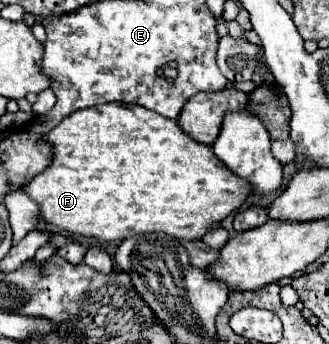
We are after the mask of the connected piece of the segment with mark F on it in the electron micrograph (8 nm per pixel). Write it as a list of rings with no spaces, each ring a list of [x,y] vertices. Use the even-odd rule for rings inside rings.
[[[108,102],[100,106],[92,106],[72,112],[68,118],[64,118],[52,132],[48,132],[44,136],[46,144],[52,146],[52,160],[50,166],[36,174],[28,184],[24,184],[24,192],[38,204],[40,208],[40,216],[46,224],[58,228],[58,230],[66,230],[70,234],[82,234],[82,236],[92,236],[98,240],[106,240],[106,242],[114,242],[114,240],[126,240],[130,236],[136,236],[140,232],[164,232],[168,236],[174,236],[178,240],[192,240],[192,238],[202,238],[208,228],[214,222],[224,220],[230,212],[234,212],[246,198],[248,198],[248,186],[244,184],[244,180],[240,180],[238,176],[232,176],[232,172],[228,172],[228,168],[224,168],[224,162],[220,162],[210,146],[204,146],[192,138],[188,138],[180,126],[176,124],[176,120],[164,118],[148,108],[142,106],[126,106],[120,102]]]

